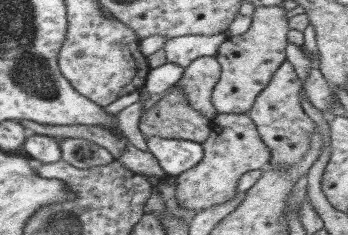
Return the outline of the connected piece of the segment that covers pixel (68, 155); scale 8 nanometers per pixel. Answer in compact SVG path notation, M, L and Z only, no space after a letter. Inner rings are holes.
M63 140L63 142L58 142L58 146L60 147L60 159L78 169L107 165L113 161L111 154L96 146L95 143Z

